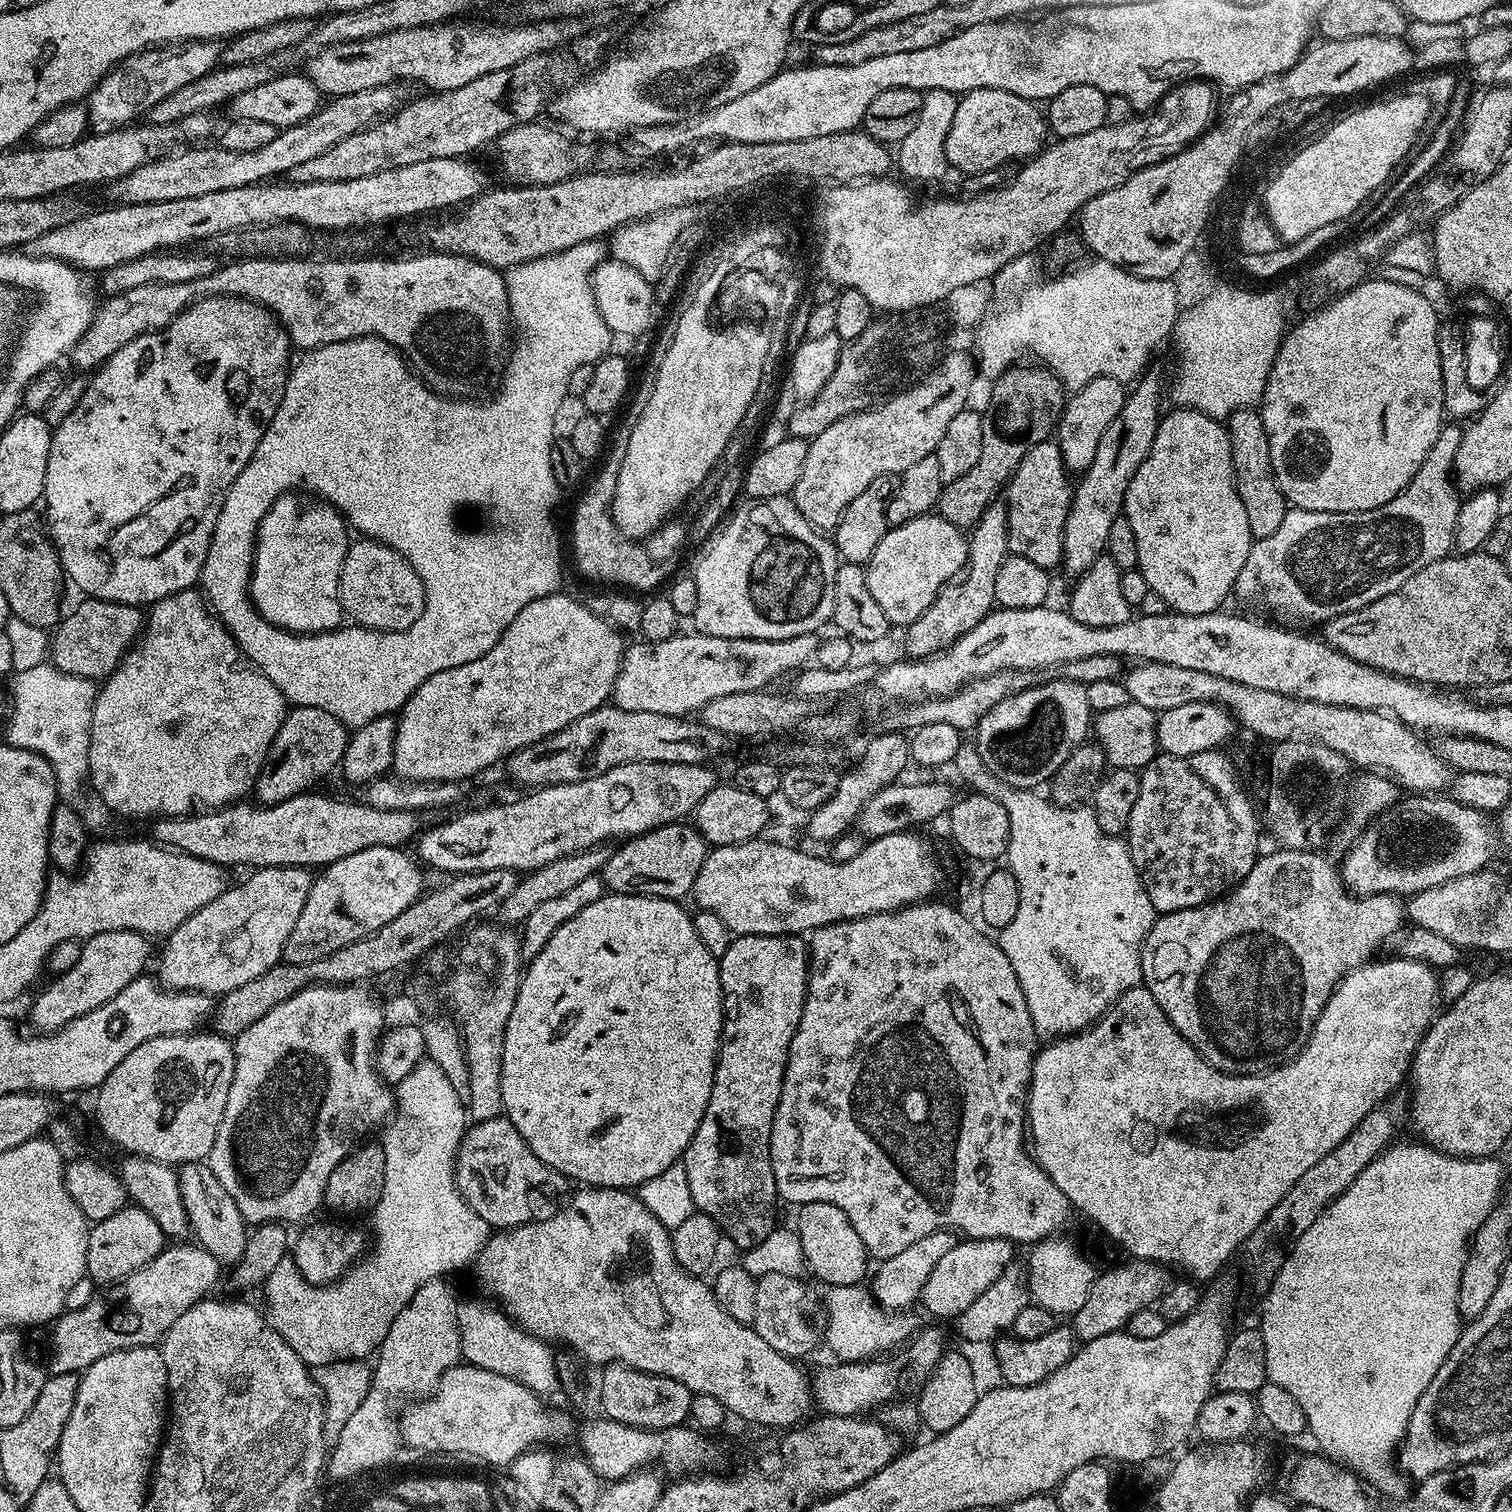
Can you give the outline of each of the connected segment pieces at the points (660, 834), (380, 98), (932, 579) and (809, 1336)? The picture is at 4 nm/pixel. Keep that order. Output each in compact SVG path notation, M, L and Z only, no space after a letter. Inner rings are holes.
M673 822L670 824L663 824L660 828L653 828L651 832L646 832L642 836L634 836L623 841L624 844L617 852L611 851L608 856L608 861L604 864L604 871L602 873L602 879L605 889L609 893L617 896L657 896L660 900L674 900L677 902L683 901L683 896L687 897L691 893L694 882L698 878L698 872L702 870L702 864L706 862L708 853L710 851L710 845L707 840L704 839L704 835L701 834L698 829L688 822Z
M389 86L358 90L358 94L333 96L313 116L306 118L306 122L277 131L274 142L262 146L262 150L234 152L219 146L190 146L151 164L143 164L138 170L107 185L106 192L112 199L109 201L116 204L174 202L178 198L202 198L202 194L218 194L218 190L234 190L283 177L301 162L318 158L318 154L326 154L326 150L342 142L344 138L350 138L350 134L361 132L363 128L372 127L381 118L393 115L401 103L396 90Z
M939 514L919 516L910 522L889 527L868 560L864 573L870 595L886 613L889 625L913 624L938 598L947 584L963 573L968 562L968 536Z
M766 1274L757 1279L754 1290L754 1318L751 1327L756 1329L762 1342L774 1346L778 1354L789 1358L808 1356L822 1344L822 1308L804 1282L803 1279L786 1274Z

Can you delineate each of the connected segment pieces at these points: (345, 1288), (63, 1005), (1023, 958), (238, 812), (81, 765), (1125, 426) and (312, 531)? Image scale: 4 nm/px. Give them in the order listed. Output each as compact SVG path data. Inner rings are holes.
M427 1058L421 1060L414 1070L410 1070L410 1074L406 1074L406 1078L402 1078L400 1084L395 1085L394 1119L383 1129L385 1185L370 1212L376 1249L373 1252L371 1249L331 1284L310 1283L292 1258L285 1258L274 1266L274 1274L270 1274L262 1286L262 1293L269 1304L266 1315L272 1328L282 1334L304 1364L315 1366L339 1360L363 1361L368 1355L371 1357L386 1338L394 1318L414 1298L420 1287L431 1279L447 1277L447 1272L456 1272L467 1264L469 1267L486 1246L490 1235L488 1223L474 1214L456 1185L456 1155L460 1152L460 1143L466 1131L464 1120L465 1101L458 1098L458 1090L454 1090L450 1078L442 1074L442 1066Z
M110 930L102 934L94 934L89 940L81 943L81 953L78 962L71 966L70 970L57 975L54 982L49 988L44 988L36 996L36 1001L31 1001L30 1012L32 1008L32 1024L37 1033L57 1032L62 1026L66 1026L70 1022L74 1022L74 1018L78 1018L82 1014L90 1014L90 1010L98 1010L98 1006L102 1006L106 1002L110 1002L110 998L114 998L114 994L122 994L122 990L126 990L126 986L130 986L130 982L142 975L144 968L148 964L148 955L151 954L152 948L149 937L144 936L141 932L134 930Z
M1000 784L994 795L1002 806L1006 806L1010 818L1010 842L1006 853L1006 867L1014 874L1018 882L1018 910L1014 914L1014 922L1010 926L999 929L998 943L1002 954L1010 958L1010 966L1014 966L1014 974L1018 974L1018 982L1022 986L1022 994L1026 994L1026 1006L1030 1006L1030 1018L1036 1027L1036 1035L1040 1038L1059 1038L1070 1036L1073 1032L1083 1032L1085 1028L1095 1024L1104 1011L1115 1002L1126 990L1137 987L1141 983L1144 971L1140 965L1140 952L1148 938L1148 931L1156 921L1156 907L1150 902L1150 894L1142 886L1142 878L1132 861L1127 843L1121 837L1106 834L1102 826L1098 826L1096 811L1091 806L1064 808L1052 803L1047 795L1027 788L1012 788L1009 784Z
M309 790L277 804L237 802L186 816L166 816L153 823L156 825L150 836L155 843L165 848L185 852L221 866L249 864L252 870L316 870L338 862L338 858L346 858L350 854L358 854L358 850L374 846L403 849L411 845L421 831L421 813L378 810L363 802L355 804L352 800L335 800L332 796L315 794L315 791Z
M43 662L30 670L17 672L11 680L12 717L8 720L7 743L13 748L37 752L42 758L46 758L46 762L50 762L59 799L78 806L85 829L93 830L92 828L110 823L114 820L113 813L105 809L102 801L98 798L84 800L84 788L86 792L90 784L88 759L97 681L66 674L51 662Z
M1141 375L1135 381L1134 387L1136 389L1133 392L1131 389L1125 395L1124 405L1118 418L1114 418L1114 422L1110 422L1110 426L1106 426L1106 434L1102 434L1102 442L1098 442L1094 462L1090 462L1088 469L1079 477L1080 484L1078 480L1075 485L1070 514L1066 518L1062 540L1062 550L1064 551L1062 568L1063 571L1068 571L1072 578L1079 578L1086 570L1090 570L1090 566L1094 566L1094 562L1099 556L1105 555L1110 538L1110 526L1114 526L1114 518L1118 518L1123 513L1124 499L1126 498L1126 490L1130 486L1130 478L1134 478L1138 466L1142 466L1146 454L1150 454L1154 434L1160 425L1162 407L1160 408L1160 380L1156 376L1148 375Z
M285 493L272 503L266 517L259 524L256 550L253 556L249 596L260 616L288 632L311 635L314 632L332 631L344 618L339 600L341 567L350 545L347 523L332 505L326 502L308 504L293 493Z

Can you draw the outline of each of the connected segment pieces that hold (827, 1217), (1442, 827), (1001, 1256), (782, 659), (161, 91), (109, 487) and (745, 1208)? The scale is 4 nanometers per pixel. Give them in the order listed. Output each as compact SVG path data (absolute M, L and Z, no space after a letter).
M810 1202L799 1207L798 1225L800 1245L803 1248L805 1263L829 1287L834 1285L860 1284L866 1274L870 1257L865 1243L858 1237L854 1226L838 1206L826 1202Z
M1412 794L1381 812L1367 828L1355 837L1352 849L1339 865L1340 879L1353 896L1398 896L1407 898L1416 892L1430 890L1439 884L1462 878L1466 874L1485 871L1492 860L1494 832L1488 829L1489 817L1477 808L1460 804L1440 794Z
M961 1239L938 1260L921 1292L920 1304L938 1318L961 1317L990 1283L1009 1269L1015 1247L1006 1239Z
M698 631L691 635L677 634L657 644L629 643L612 687L611 703L622 710L687 717L699 713L714 698L767 689L771 680L803 669L818 647L812 634L792 640L714 638Z
M194 40L181 43L179 46L153 46L126 57L111 72L107 72L98 87L86 97L89 129L95 134L106 134L119 128L127 128L133 122L147 117L149 110L158 106L158 102L162 102L162 98L170 98L170 94L174 94L174 90L182 90L182 86L190 86L190 82L198 82L198 78L213 71L220 64L220 52L219 43Z
M205 296L176 317L168 325L166 335L168 340L160 332L136 336L129 344L122 346L122 350L115 352L105 364L101 364L93 375L97 376L92 381L87 381L78 406L74 406L72 413L61 424L55 425L52 434L42 497L46 531L56 546L65 577L71 583L73 580L84 591L83 595L93 600L151 606L162 598L185 592L199 581L214 526L218 522L218 510L222 510L222 502L234 478L242 474L246 462L250 462L254 450L258 450L258 442L262 442L262 434L266 434L266 426L270 426L286 390L294 345L289 340L284 325L268 309L252 300L241 300L238 296Z
M796 934L791 936L736 936L732 941L730 950L726 950L726 954L722 954L718 958L720 989L724 995L724 1029L720 1035L720 1053L716 1055L714 1086L710 1090L710 1102L706 1106L706 1114L702 1114L702 1122L683 1154L682 1163L686 1170L686 1182L690 1182L690 1198L695 1211L705 1212L719 1226L721 1233L727 1239L729 1236L740 1247L740 1250L758 1246L758 1242L762 1242L762 1238L769 1236L773 1228L777 1227L778 1224L778 1220L776 1220L778 1197L776 1183L774 1182L774 1170L770 1162L770 1130L774 1122L774 1110L778 1106L778 1098L782 1094L782 1082L784 1081L790 1042L794 1038L794 1030L798 1030L798 1022L802 1018L802 1010L804 1009L804 999L808 993L810 948L805 941L803 944L800 940L803 939Z

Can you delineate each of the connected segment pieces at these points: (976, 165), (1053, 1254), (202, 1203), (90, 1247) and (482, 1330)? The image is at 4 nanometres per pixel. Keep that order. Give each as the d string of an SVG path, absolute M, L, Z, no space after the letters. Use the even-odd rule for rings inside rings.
M979 88L963 93L954 114L954 126L946 134L946 158L960 172L992 172L1011 160L1027 162L1039 155L1050 136L1046 116L1033 101L1006 90Z
M1049 1238L1040 1241L1039 1244L1031 1245L1028 1256L1028 1291L1031 1299L1038 1306L1050 1310L1057 1318L1071 1318L1078 1310L1082 1310L1082 1302L1092 1289L1094 1271L1092 1264L1080 1253L1076 1244L1071 1244L1064 1238Z
M207 1163L179 1165L182 1206L186 1206L186 1218L195 1243L220 1260L221 1265L231 1266L242 1258L250 1235L249 1225L242 1218L234 1198L226 1194L222 1182L214 1178Z
M125 1206L118 1214L110 1218L95 1221L88 1229L86 1246L86 1276L100 1286L111 1286L125 1280L134 1270L146 1266L166 1246L166 1237L162 1226L141 1208Z
M465 1300L459 1303L457 1312L463 1361L510 1377L539 1396L547 1396L546 1394L561 1390L557 1357L555 1353L552 1354L549 1349L551 1347L537 1336L530 1335L499 1307L489 1305Z

